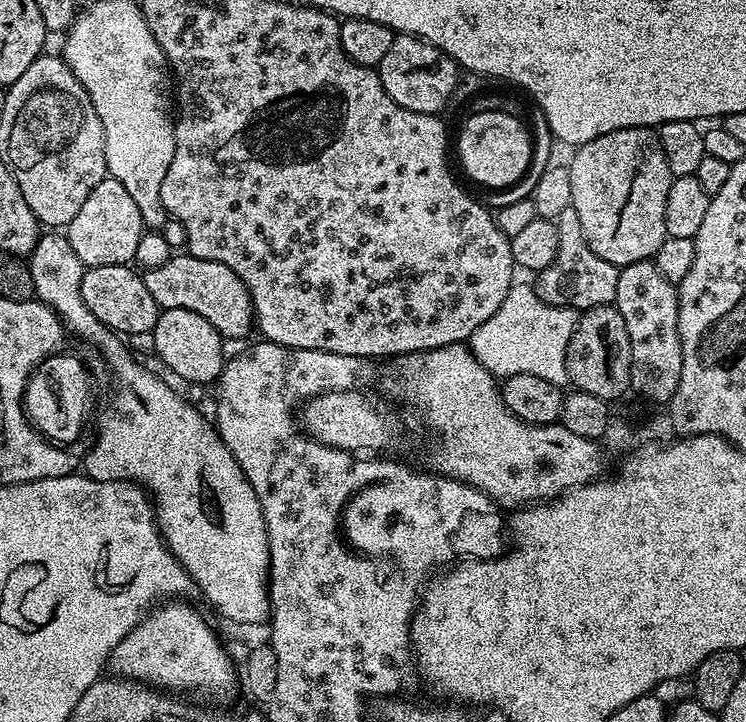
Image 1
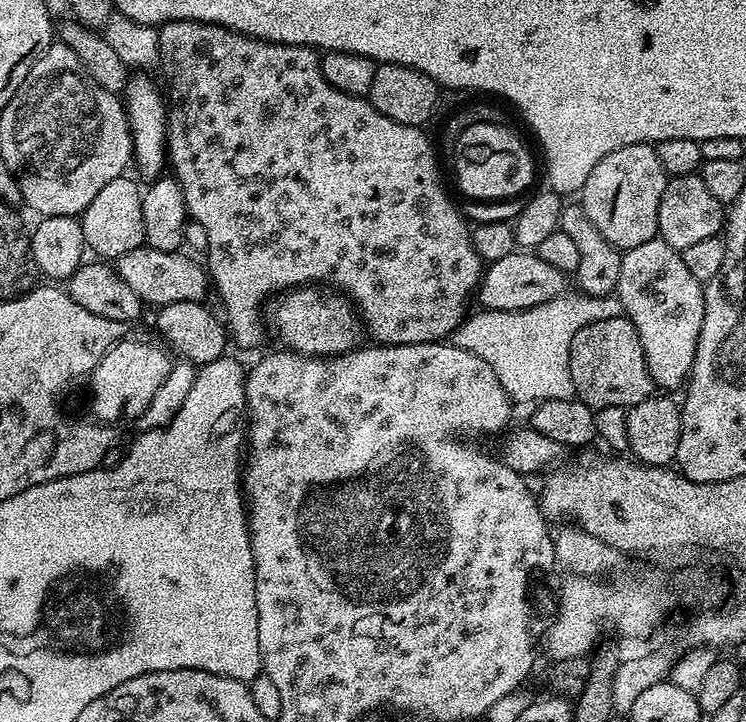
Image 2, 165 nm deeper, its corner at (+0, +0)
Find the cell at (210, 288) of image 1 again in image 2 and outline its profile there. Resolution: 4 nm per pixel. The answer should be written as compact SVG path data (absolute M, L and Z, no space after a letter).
M147 246L130 250L130 254L122 254L114 261L114 267L122 282L130 285L130 290L138 294L145 305L163 306L174 302L201 302L204 295L210 292L210 277L205 265L200 264L191 255L183 256L183 251L167 252L154 250Z

